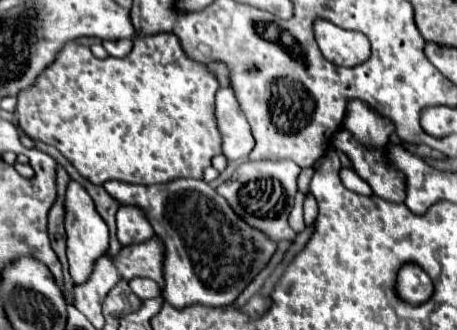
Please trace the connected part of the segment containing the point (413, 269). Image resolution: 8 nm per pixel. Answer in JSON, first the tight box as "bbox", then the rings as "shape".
{"bbox":[396,263,434,305],"shape":[[[406,263],[406,265],[402,265],[398,269],[398,275],[396,275],[396,295],[402,301],[406,301],[410,305],[420,305],[420,303],[430,299],[432,291],[434,291],[432,279],[416,263]]]}

